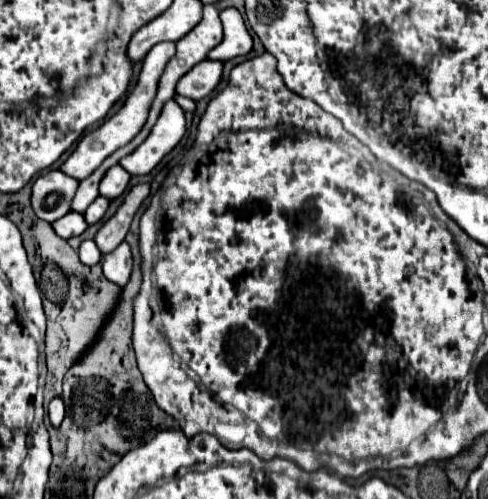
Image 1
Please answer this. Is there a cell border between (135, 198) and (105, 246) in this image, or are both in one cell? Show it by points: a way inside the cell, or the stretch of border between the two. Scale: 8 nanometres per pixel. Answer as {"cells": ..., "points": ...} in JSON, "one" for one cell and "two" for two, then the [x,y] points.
{"cells":"one","points":[[121,215],[114,238]]}

